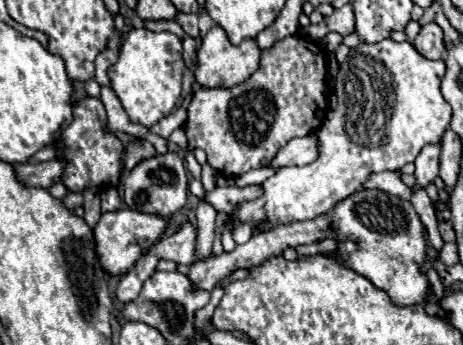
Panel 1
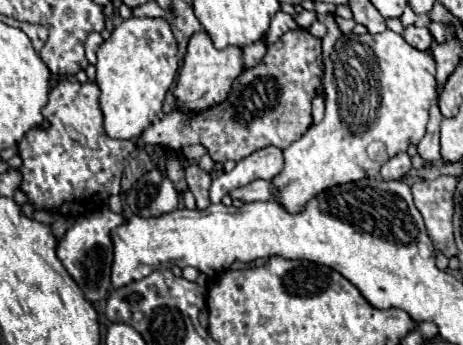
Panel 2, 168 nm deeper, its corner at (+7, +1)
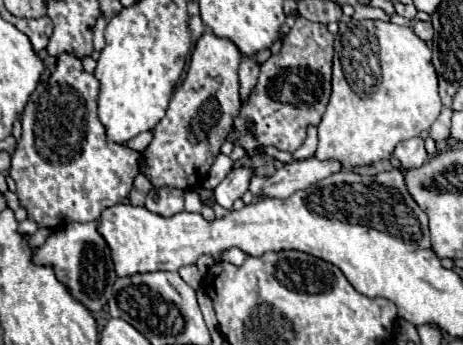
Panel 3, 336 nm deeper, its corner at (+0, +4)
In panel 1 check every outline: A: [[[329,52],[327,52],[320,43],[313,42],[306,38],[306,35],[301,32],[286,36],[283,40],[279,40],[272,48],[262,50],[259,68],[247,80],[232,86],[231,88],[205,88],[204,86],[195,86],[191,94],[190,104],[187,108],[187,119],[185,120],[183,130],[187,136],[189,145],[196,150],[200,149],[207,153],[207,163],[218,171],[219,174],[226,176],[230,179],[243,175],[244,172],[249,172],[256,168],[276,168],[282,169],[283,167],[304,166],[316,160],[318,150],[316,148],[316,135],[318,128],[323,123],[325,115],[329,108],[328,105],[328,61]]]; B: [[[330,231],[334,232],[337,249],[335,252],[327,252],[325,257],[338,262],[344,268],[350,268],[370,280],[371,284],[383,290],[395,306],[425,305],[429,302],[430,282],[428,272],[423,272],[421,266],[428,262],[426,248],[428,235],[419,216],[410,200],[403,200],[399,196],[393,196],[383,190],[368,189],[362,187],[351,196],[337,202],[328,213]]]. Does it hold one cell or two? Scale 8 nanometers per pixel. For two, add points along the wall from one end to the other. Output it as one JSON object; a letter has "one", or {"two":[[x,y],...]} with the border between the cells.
{"A":{"two":[[314,134],[290,139],[267,162],[268,166]]},"B":"one"}

